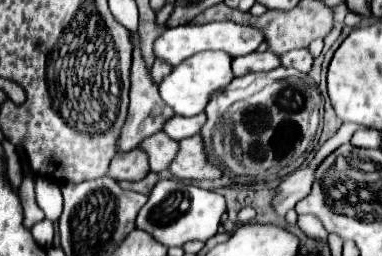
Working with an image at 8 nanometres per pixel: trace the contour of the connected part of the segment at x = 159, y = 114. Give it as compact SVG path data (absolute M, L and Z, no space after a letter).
M131 34L133 36L133 44L135 44L135 50L133 50L133 68L131 68L131 104L129 104L129 114L127 114L127 120L121 128L121 136L119 136L119 144L117 144L117 154L123 154L123 152L131 152L135 150L147 136L153 136L155 132L163 130L163 124L175 114L171 112L171 108L167 108L167 104L163 104L159 92L157 92L157 86L153 84L151 80L151 74L149 70L145 68L145 62L139 54L139 48L137 48L137 34Z

